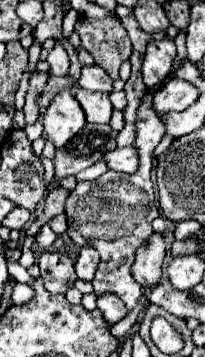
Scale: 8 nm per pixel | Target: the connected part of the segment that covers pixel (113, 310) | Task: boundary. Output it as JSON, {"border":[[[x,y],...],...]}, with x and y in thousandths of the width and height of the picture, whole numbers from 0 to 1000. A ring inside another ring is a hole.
{"border":[[[522,815],[522,826],[473,832],[473,866],[502,877],[502,888],[532,910],[571,905],[580,894],[600,894],[620,882],[610,849],[571,826],[541,826],[541,815]]]}

